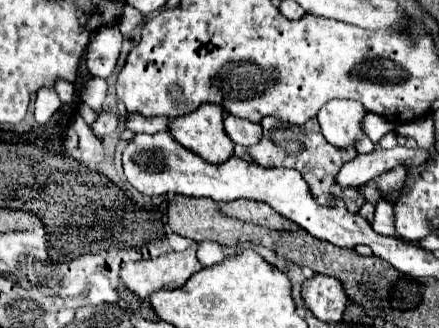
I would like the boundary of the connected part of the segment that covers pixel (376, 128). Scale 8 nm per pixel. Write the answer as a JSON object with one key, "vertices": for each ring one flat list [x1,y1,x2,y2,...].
{"vertices":[[367,114,365,120,363,120,363,130,367,132,367,136,373,140,373,142,379,142,387,132,389,132,389,120,387,118,381,118,379,114]]}

